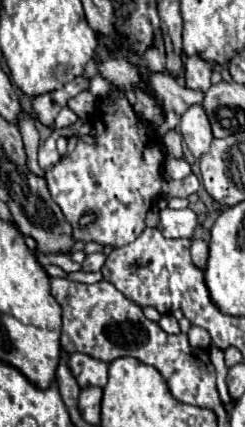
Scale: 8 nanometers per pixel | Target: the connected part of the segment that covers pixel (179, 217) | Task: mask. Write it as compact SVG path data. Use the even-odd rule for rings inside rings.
M189 207L179 209L179 211L161 209L161 213L159 213L159 231L171 239L179 239L179 237L191 239L195 235L197 225L199 225L197 215Z

